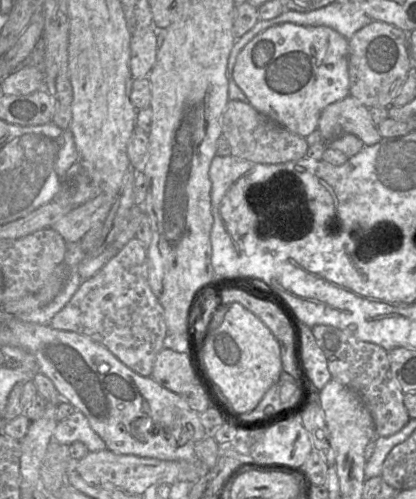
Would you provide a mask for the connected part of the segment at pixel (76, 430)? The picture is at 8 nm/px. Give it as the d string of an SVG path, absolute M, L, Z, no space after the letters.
M80 411L57 423L53 439L60 444L70 445L76 441L84 443L90 452L106 450L106 443L91 428L87 417Z

